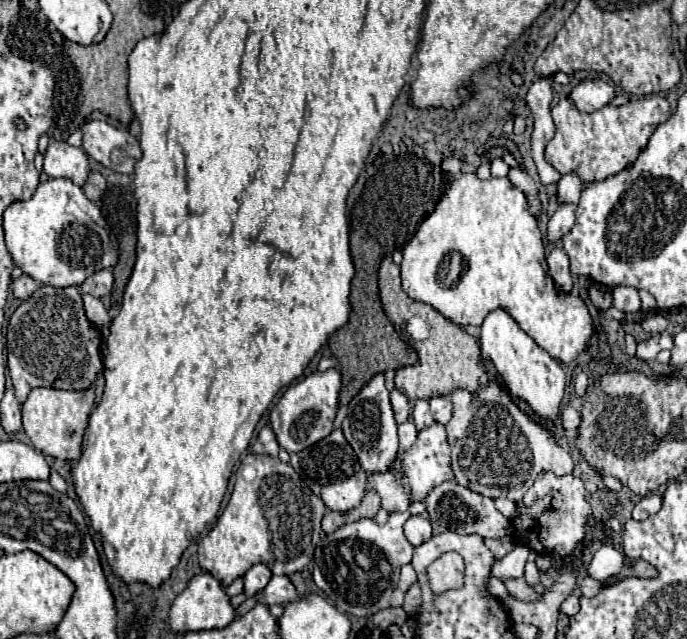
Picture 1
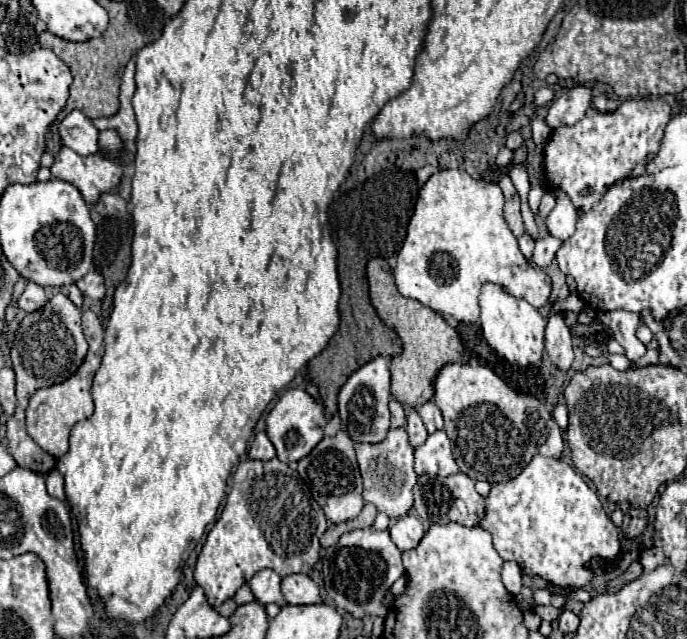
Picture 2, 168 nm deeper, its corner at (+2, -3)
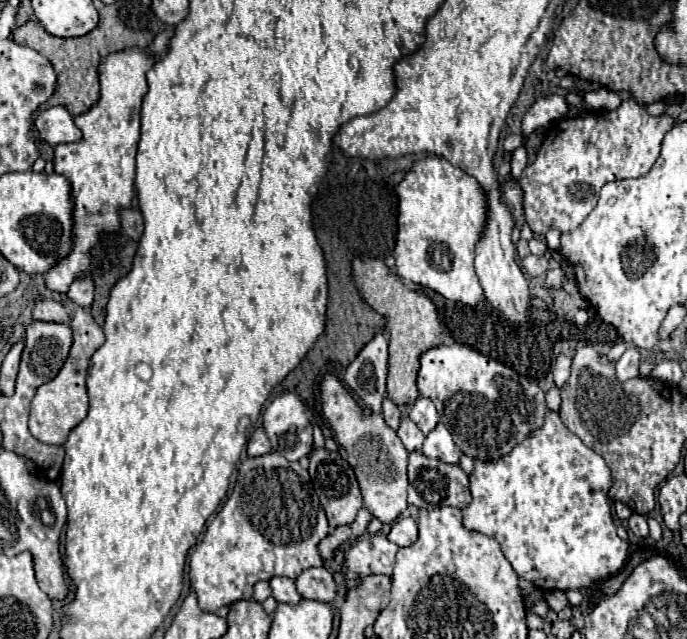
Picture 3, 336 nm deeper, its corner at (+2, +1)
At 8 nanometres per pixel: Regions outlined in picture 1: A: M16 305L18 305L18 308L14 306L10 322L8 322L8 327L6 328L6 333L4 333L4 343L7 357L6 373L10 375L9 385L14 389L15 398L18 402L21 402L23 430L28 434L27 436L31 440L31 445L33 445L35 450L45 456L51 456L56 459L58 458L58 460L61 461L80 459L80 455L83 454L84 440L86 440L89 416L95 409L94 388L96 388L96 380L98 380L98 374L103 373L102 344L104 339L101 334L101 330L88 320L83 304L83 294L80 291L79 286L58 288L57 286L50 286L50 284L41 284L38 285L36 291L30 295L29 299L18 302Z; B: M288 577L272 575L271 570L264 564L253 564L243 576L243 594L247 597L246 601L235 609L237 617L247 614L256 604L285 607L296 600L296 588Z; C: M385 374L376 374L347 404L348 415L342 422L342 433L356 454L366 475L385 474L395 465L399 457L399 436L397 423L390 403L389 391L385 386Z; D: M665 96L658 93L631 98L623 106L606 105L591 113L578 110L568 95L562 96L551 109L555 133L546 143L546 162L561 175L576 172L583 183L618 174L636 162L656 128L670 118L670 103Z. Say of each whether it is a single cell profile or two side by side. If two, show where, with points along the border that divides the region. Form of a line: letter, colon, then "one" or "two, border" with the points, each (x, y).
A: two, border (93, 390), (91, 388), (64, 390), (38, 386), (34, 387), (27, 394), (22, 403)
B: two, border (273, 575), (264, 587), (247, 597)
C: one
D: one

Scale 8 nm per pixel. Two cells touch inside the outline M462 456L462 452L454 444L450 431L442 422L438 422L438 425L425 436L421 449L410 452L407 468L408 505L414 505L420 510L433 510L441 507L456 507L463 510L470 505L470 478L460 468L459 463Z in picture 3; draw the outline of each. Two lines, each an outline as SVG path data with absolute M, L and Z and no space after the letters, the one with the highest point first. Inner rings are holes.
M438 422L438 425L425 436L424 444L419 453L429 459L438 459L452 465L458 465L460 459L463 456L457 445L454 444L450 431L446 428L442 422Z
M417 450L410 452L407 473L409 479L408 505L414 505L420 510L433 510L441 507L456 507L463 510L471 503L470 478L460 468L460 464L452 465L438 461L438 459L429 459Z

